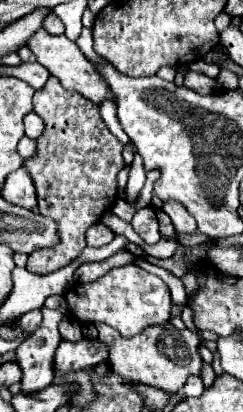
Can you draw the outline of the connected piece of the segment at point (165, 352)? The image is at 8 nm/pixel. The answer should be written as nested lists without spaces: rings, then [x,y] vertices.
[[[170,322],[154,328],[146,328],[144,332],[124,338],[120,336],[112,326],[108,324],[96,324],[100,340],[108,344],[110,356],[108,362],[112,364],[112,370],[124,378],[138,380],[142,384],[160,388],[168,394],[174,394],[184,388],[190,376],[200,376],[202,372],[202,358],[200,358],[200,336],[198,332],[190,330],[176,330]]]

